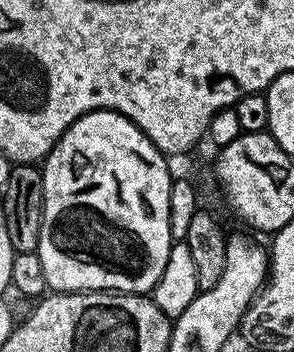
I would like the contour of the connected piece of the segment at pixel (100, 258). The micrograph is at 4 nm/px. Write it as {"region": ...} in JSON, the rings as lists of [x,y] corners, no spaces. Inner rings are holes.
{"region":[[[103,110],[84,114],[56,141],[54,149],[47,154],[40,168],[44,190],[44,210],[37,254],[44,266],[47,289],[54,292],[108,292],[113,290],[131,294],[153,293],[156,282],[160,282],[160,274],[164,274],[164,266],[168,266],[168,254],[172,243],[168,222],[168,194],[172,173],[166,163],[168,160],[164,153],[127,116],[122,116],[119,112]]]}

